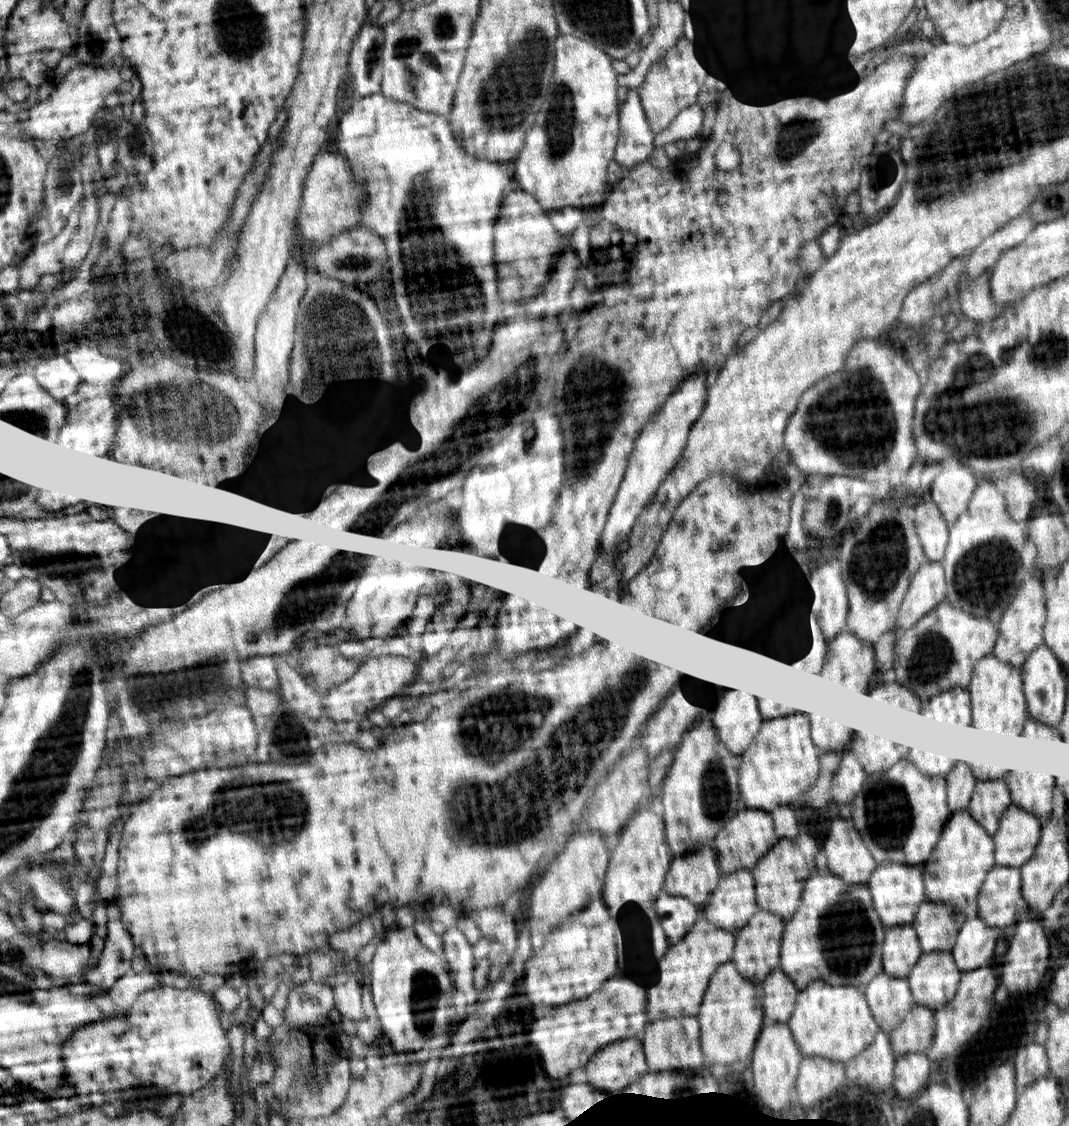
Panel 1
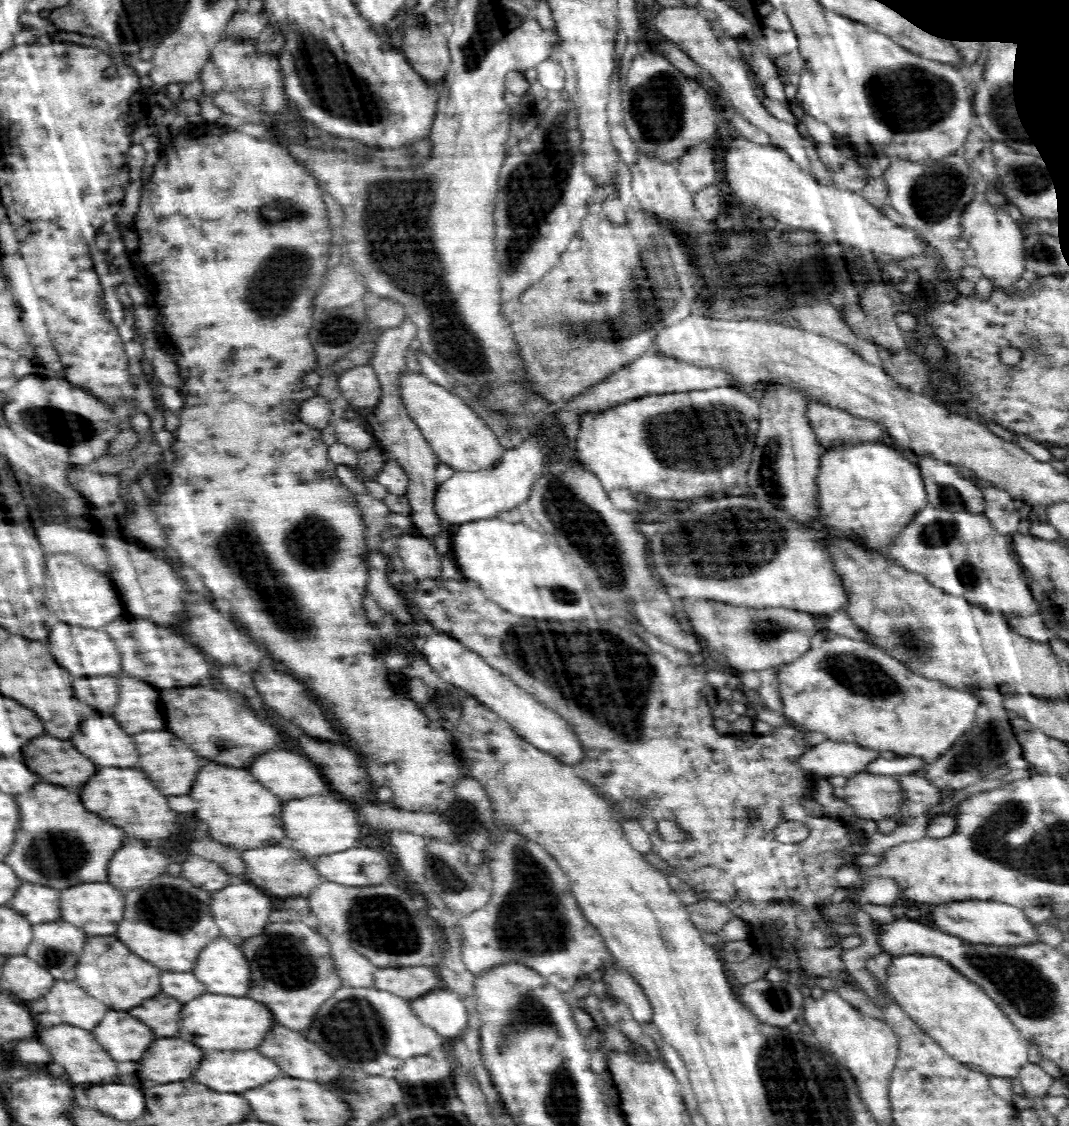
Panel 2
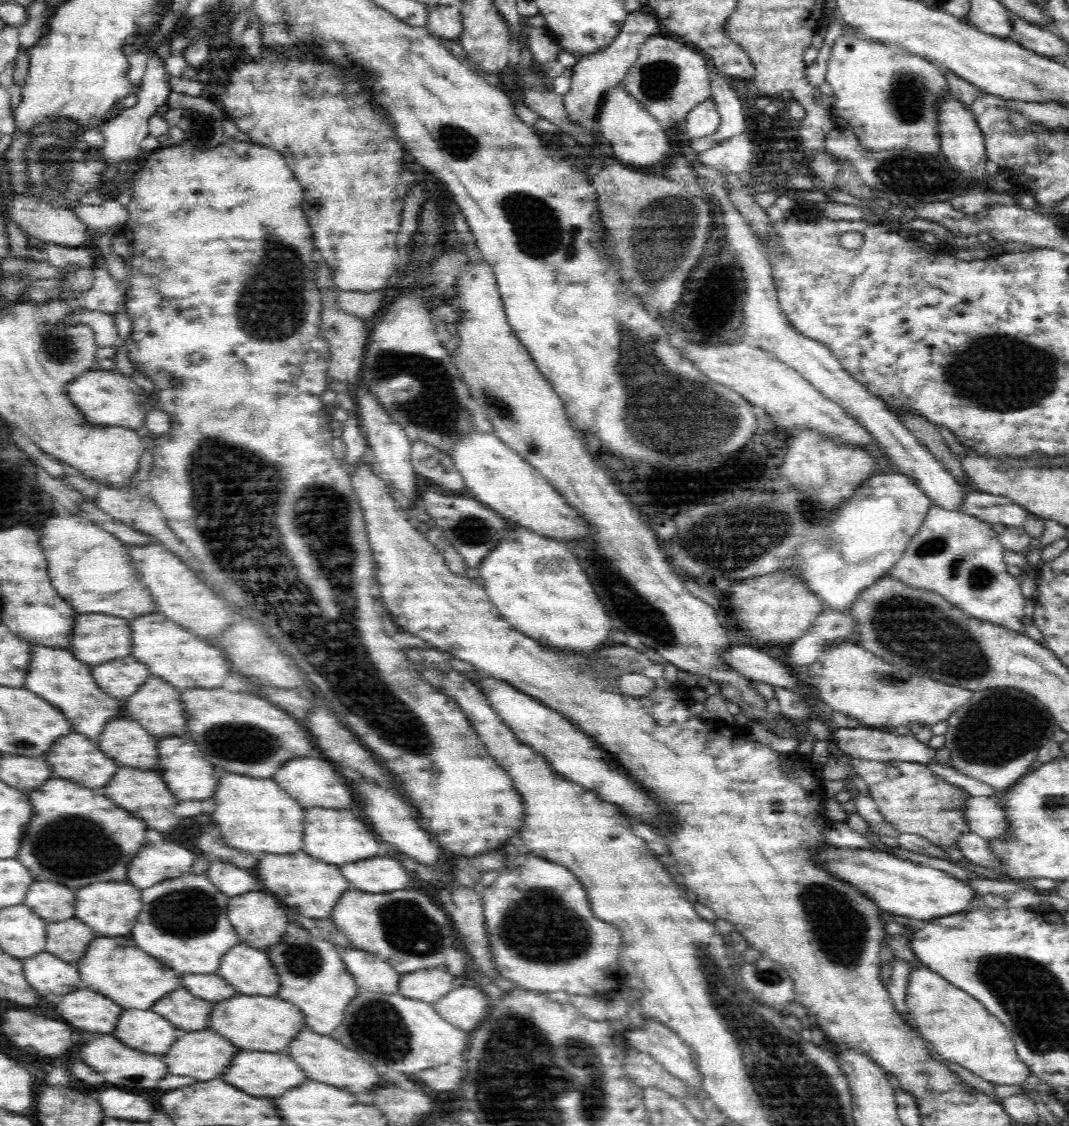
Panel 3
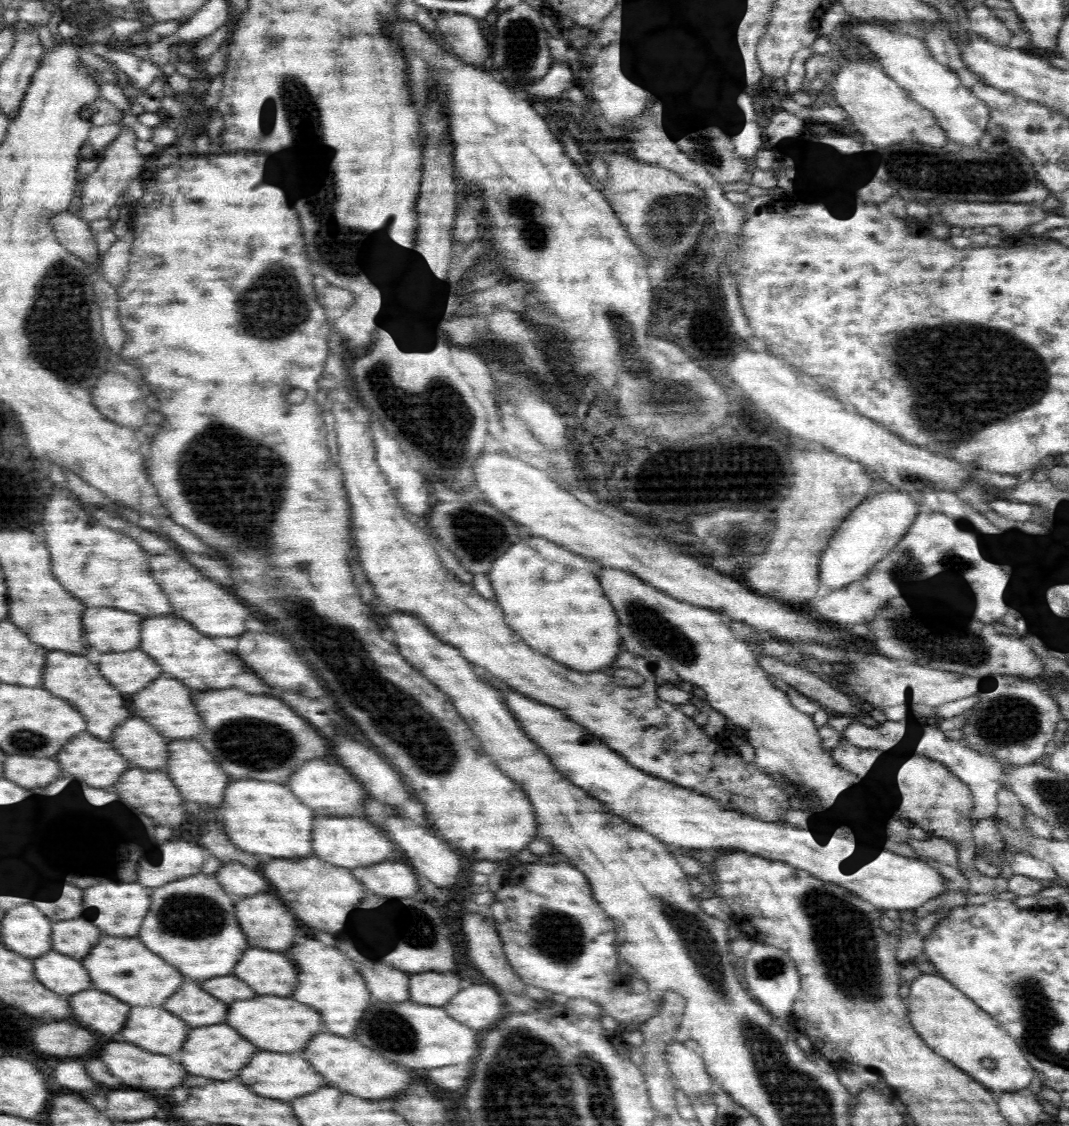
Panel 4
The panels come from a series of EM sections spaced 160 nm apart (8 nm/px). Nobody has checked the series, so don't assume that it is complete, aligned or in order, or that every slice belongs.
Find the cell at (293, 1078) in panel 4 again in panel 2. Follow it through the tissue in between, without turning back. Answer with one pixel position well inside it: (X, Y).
(227, 1072)

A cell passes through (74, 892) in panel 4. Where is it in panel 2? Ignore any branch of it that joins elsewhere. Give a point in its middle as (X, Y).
(41, 904)

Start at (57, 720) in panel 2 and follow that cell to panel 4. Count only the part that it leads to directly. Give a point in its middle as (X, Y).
(105, 706)

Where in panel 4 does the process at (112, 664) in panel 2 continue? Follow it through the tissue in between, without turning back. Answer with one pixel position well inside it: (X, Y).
(109, 630)

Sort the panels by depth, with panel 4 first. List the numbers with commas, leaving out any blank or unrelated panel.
4, 3, 1, 2

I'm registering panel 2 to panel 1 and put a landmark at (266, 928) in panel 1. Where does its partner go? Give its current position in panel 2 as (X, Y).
(163, 277)

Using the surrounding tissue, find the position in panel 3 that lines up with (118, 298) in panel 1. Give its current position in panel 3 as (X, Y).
(775, 217)

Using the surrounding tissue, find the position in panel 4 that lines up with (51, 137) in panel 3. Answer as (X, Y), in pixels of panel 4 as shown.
(51, 137)

